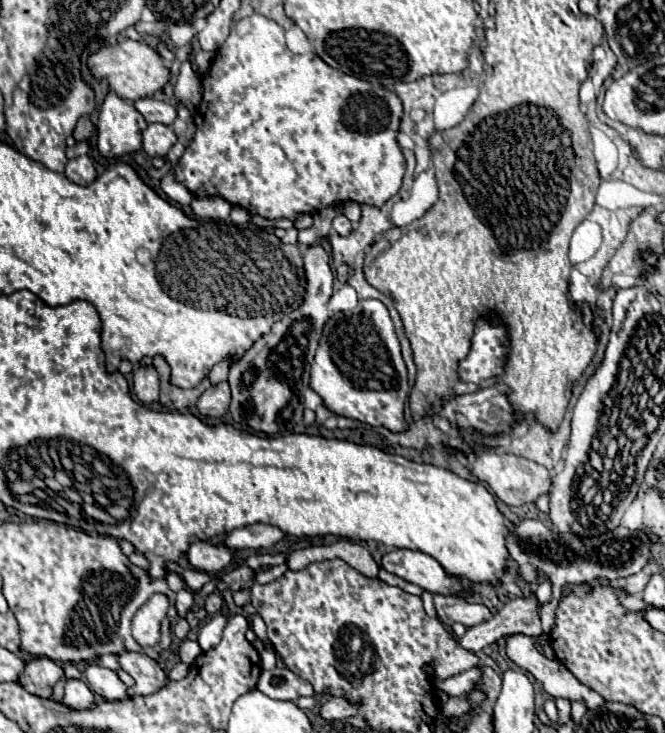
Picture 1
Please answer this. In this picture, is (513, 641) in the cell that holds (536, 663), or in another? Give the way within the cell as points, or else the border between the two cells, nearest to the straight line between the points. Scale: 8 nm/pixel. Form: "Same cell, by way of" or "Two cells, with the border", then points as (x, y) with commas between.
Same cell, by way of (524, 654)

